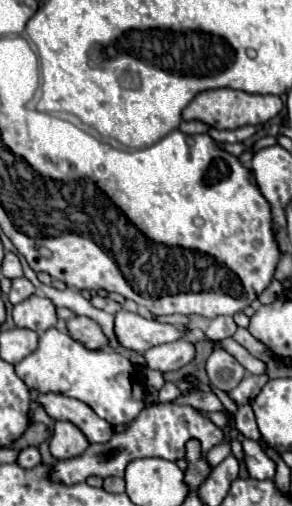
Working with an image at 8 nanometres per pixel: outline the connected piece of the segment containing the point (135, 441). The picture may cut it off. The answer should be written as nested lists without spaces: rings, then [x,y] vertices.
[[[156,403],[142,409],[142,413],[128,423],[128,429],[122,433],[114,433],[108,443],[90,445],[84,455],[56,461],[52,469],[52,481],[60,481],[62,485],[76,485],[86,481],[90,475],[98,477],[124,477],[124,469],[132,459],[140,457],[164,457],[168,461],[176,461],[184,457],[184,445],[190,437],[200,439],[202,453],[210,451],[214,445],[220,445],[224,439],[224,431],[218,429],[206,415],[196,411],[188,405],[174,405],[174,403]]]

